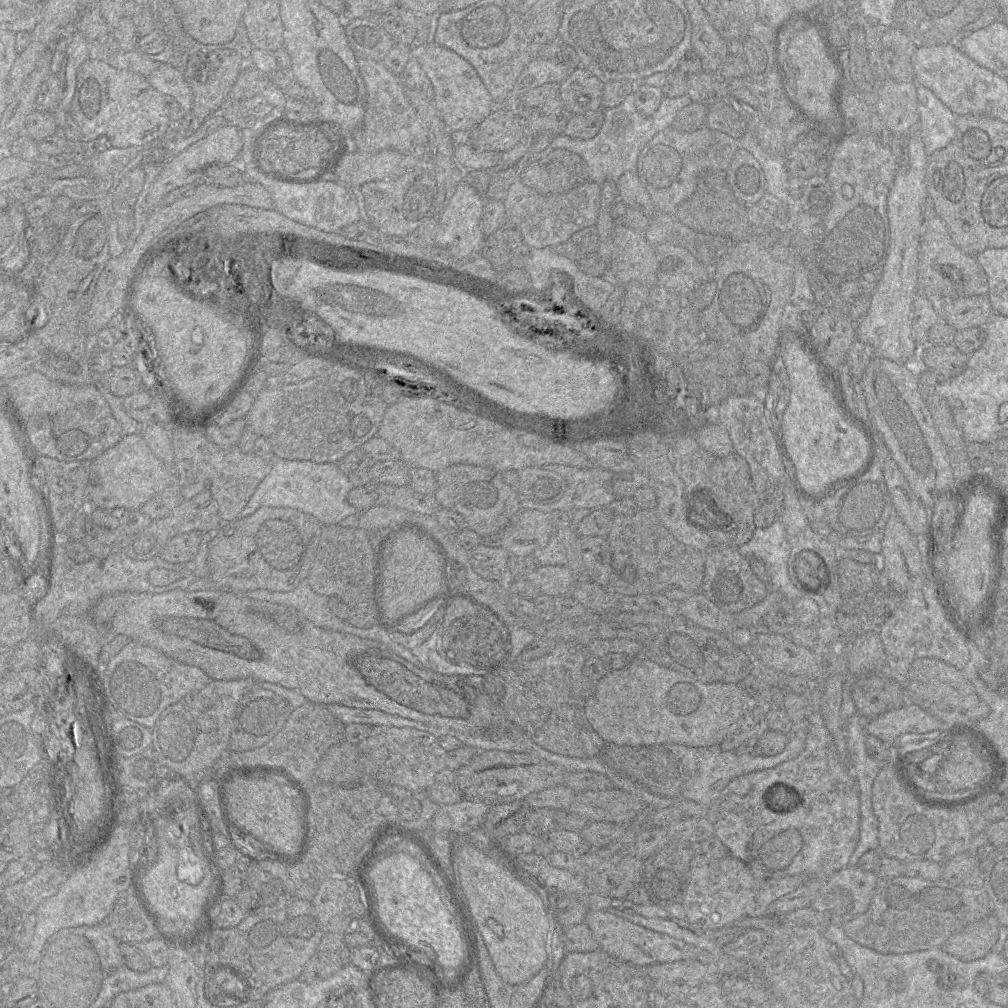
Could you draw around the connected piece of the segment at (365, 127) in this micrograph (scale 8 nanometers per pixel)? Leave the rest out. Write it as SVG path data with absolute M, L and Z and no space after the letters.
M357 58L359 73L364 81L367 97L362 124L350 134L353 148L365 153L394 149L411 153L417 145L427 145L428 133L405 94L399 75L390 72L382 61Z

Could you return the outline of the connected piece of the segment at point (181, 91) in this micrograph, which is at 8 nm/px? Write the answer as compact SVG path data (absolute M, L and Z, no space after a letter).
M159 63L149 74L148 81L162 95L172 96L181 106L183 115L189 113L192 108L193 93L182 70L167 63Z

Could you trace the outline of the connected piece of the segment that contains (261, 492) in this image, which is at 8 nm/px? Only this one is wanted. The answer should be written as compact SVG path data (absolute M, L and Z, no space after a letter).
M274 456L270 470L259 483L238 518L253 514L262 506L291 507L314 516L322 525L338 524L358 509L347 501L348 492L355 487L336 462L316 463L309 460L289 460Z

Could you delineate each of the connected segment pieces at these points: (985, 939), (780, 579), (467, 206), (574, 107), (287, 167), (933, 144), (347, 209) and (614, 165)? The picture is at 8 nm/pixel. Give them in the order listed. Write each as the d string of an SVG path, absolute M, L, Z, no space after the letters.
M991 913L951 935L941 948L962 961L980 959L998 940L999 927L997 917Z
M778 518L769 527L756 527L751 539L738 547L746 556L756 556L765 563L770 590L778 591L784 599L796 601L802 593L793 584L788 573L791 546L786 537L783 523Z
M462 181L456 187L440 217L435 246L446 250L454 258L454 261L465 261L472 256L481 254L485 242L485 234L482 230L484 206L484 196L468 183Z
M582 67L571 71L560 83L562 100L572 114L602 109L604 83Z
M287 126L269 131L259 143L261 164L281 174L297 174L304 168L321 165L332 155L335 148L335 143L321 131L294 129Z
M923 85L917 86L919 133L929 157L946 147L956 134L955 114Z
M242 131L243 147L236 163L242 167L245 181L255 181L271 194L277 212L300 224L328 233L340 232L345 226L356 223L364 217L364 200L357 189L330 181L290 184L273 180L261 174L255 168L251 157L252 137L255 132Z
M633 92L618 106L604 109L604 122L595 137L588 140L578 140L565 134L554 136L548 147L538 153L531 154L526 161L526 167L555 149L564 148L579 154L584 159L588 168L588 180L600 185L606 181L617 182L624 173L637 171L638 156L645 145L658 132L672 126L678 111L692 102L686 94L677 98L664 96L659 108L652 115L644 117L636 109Z

